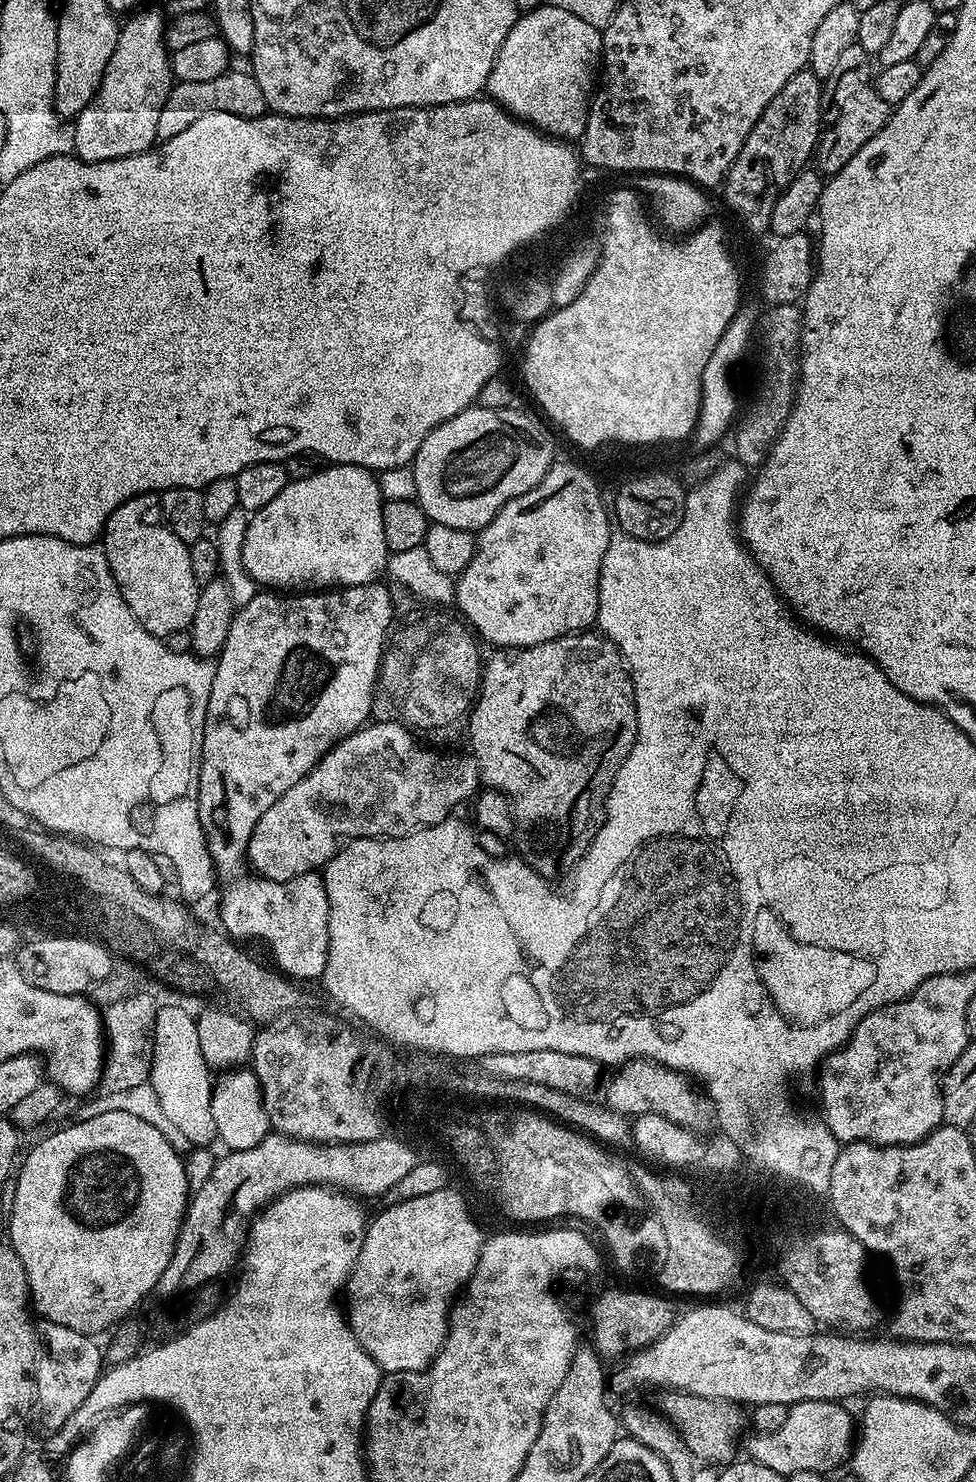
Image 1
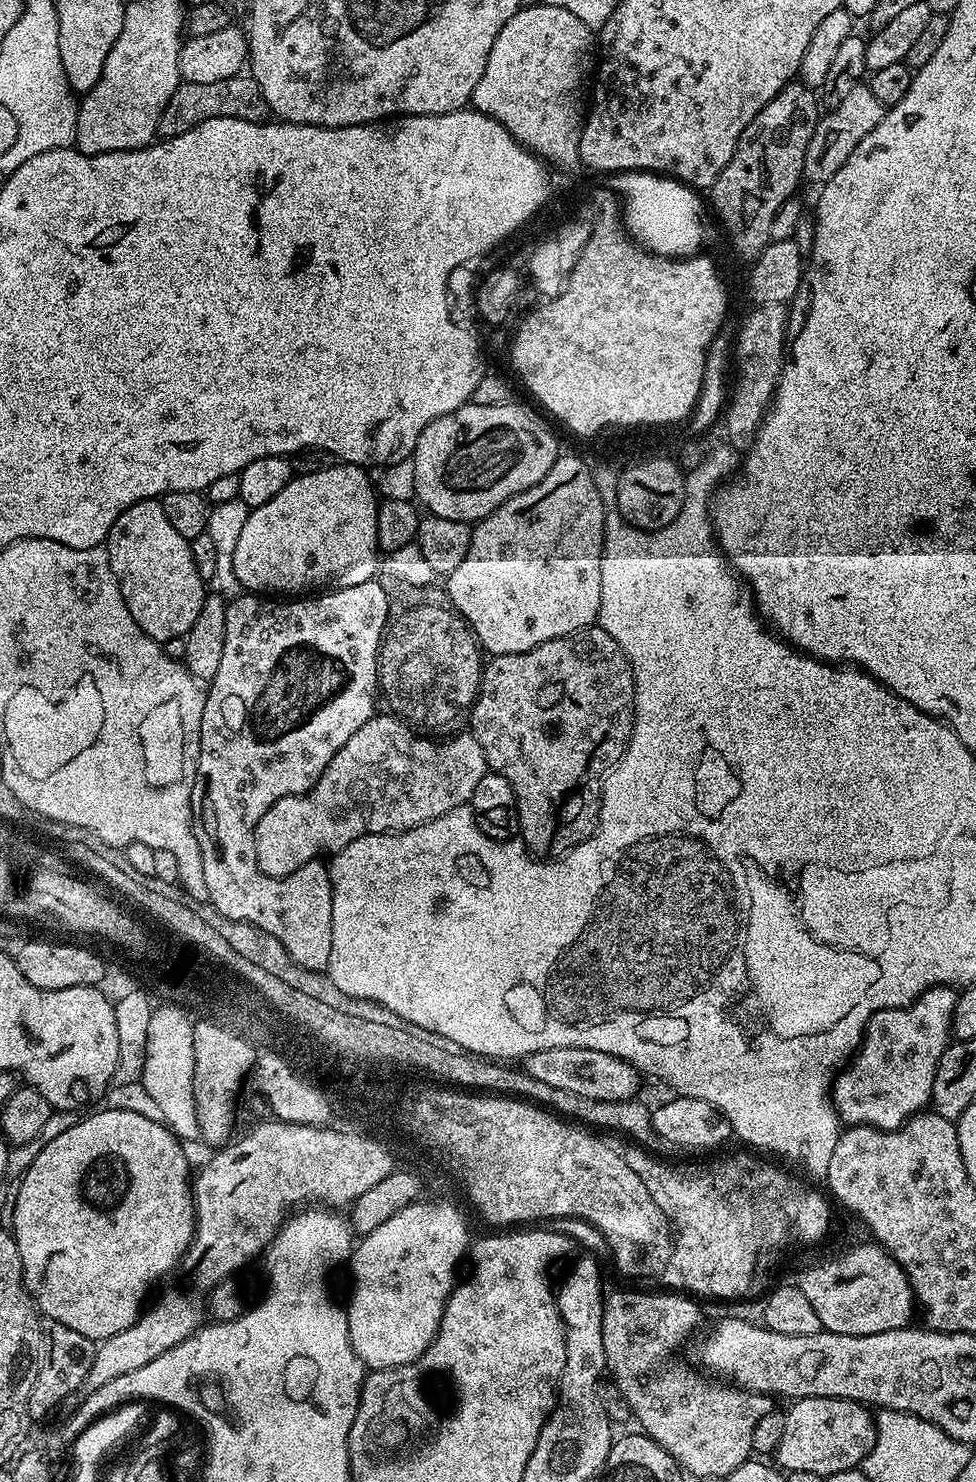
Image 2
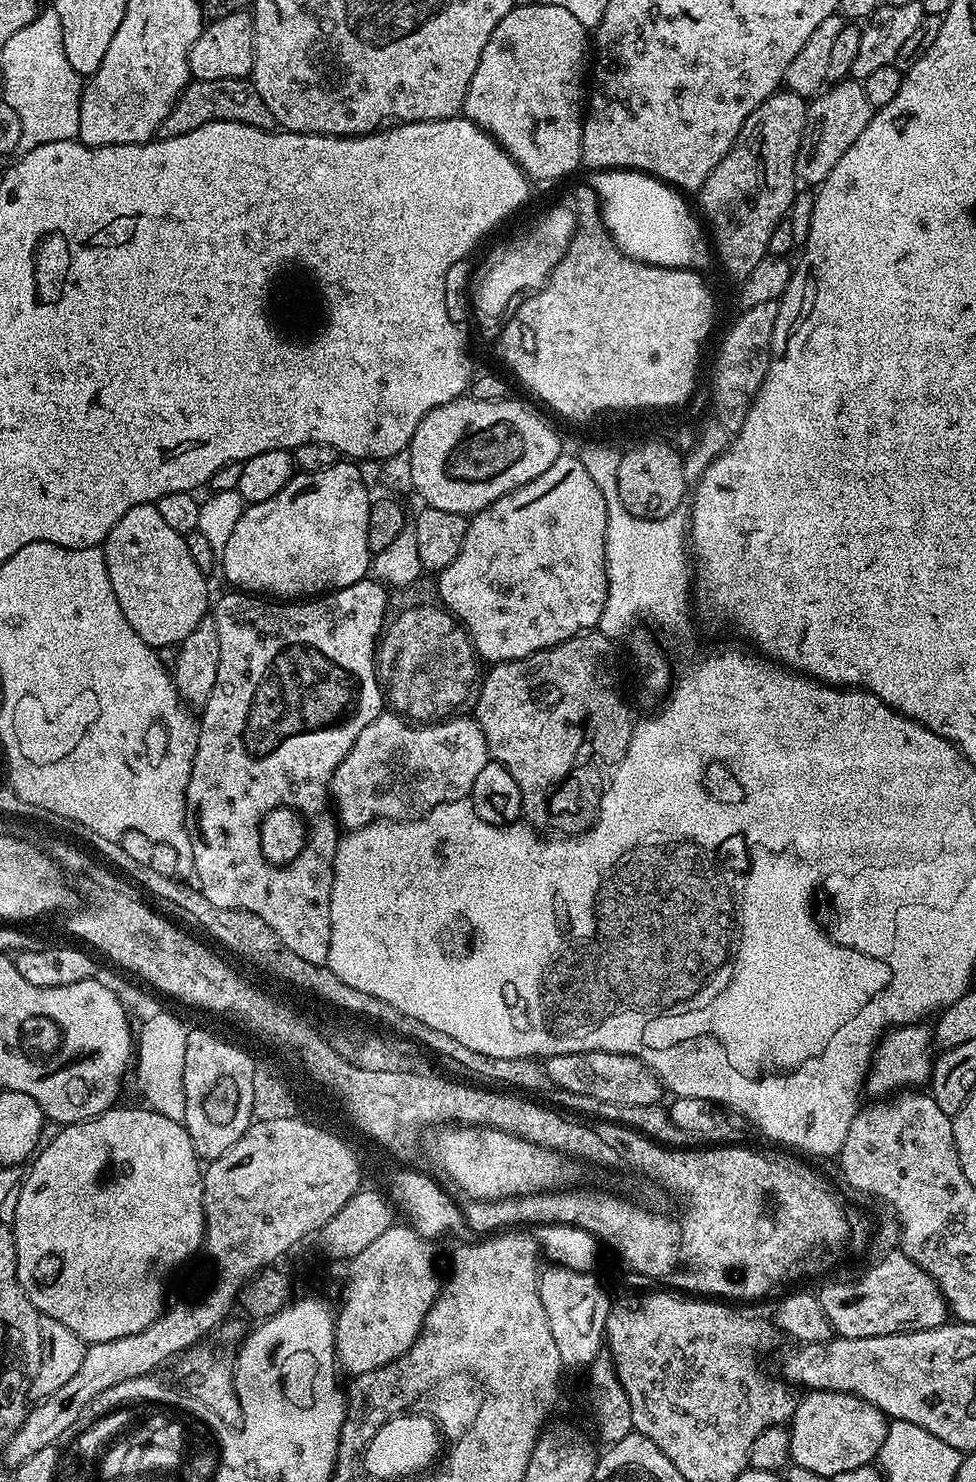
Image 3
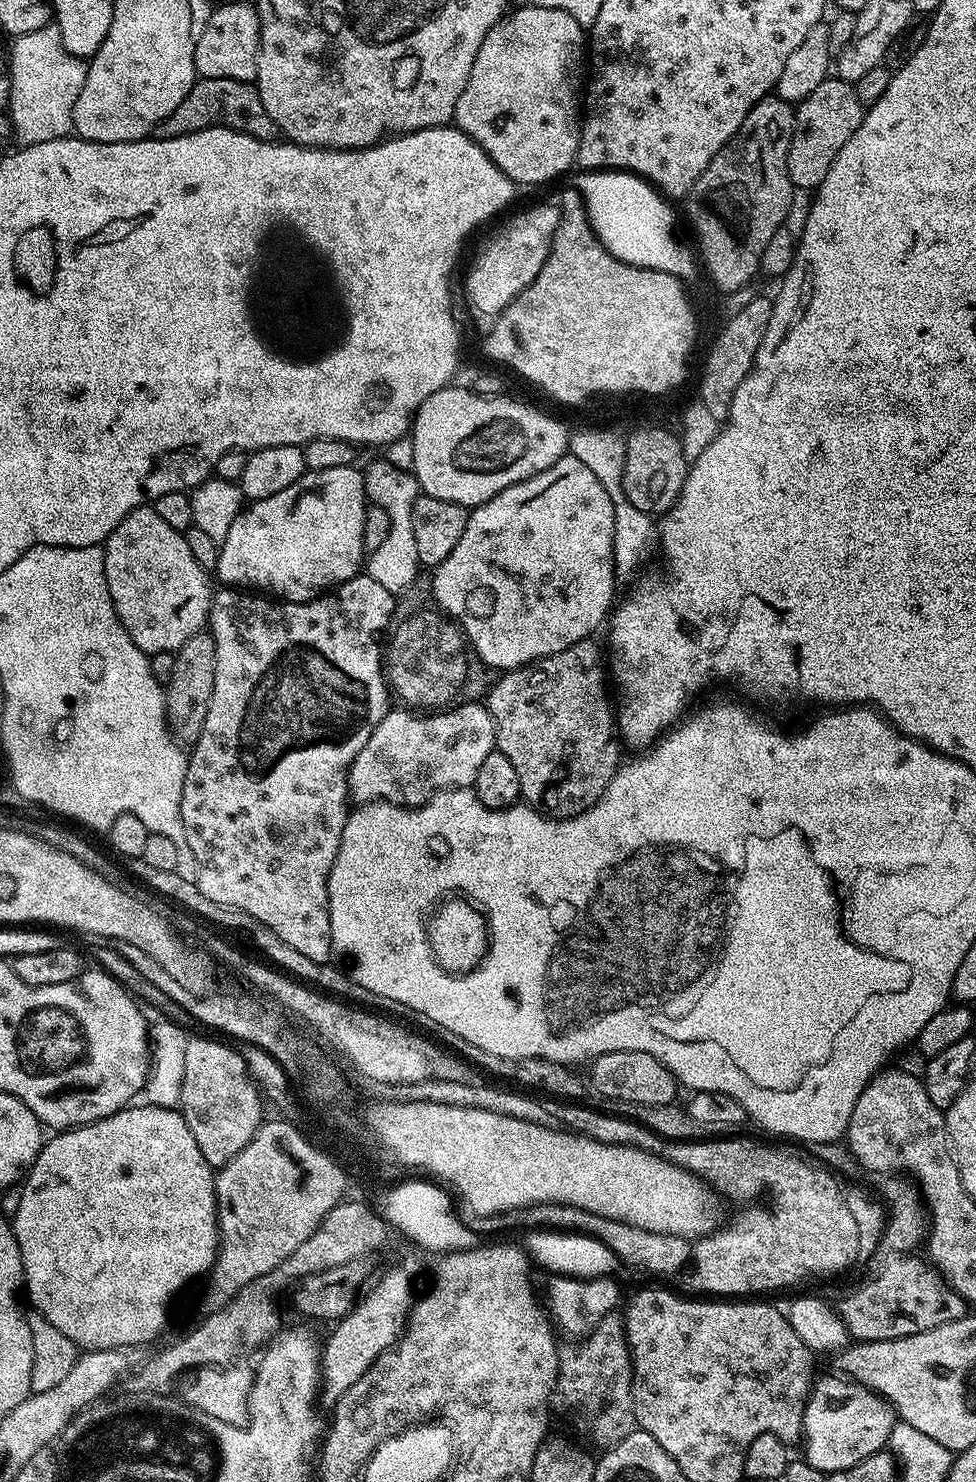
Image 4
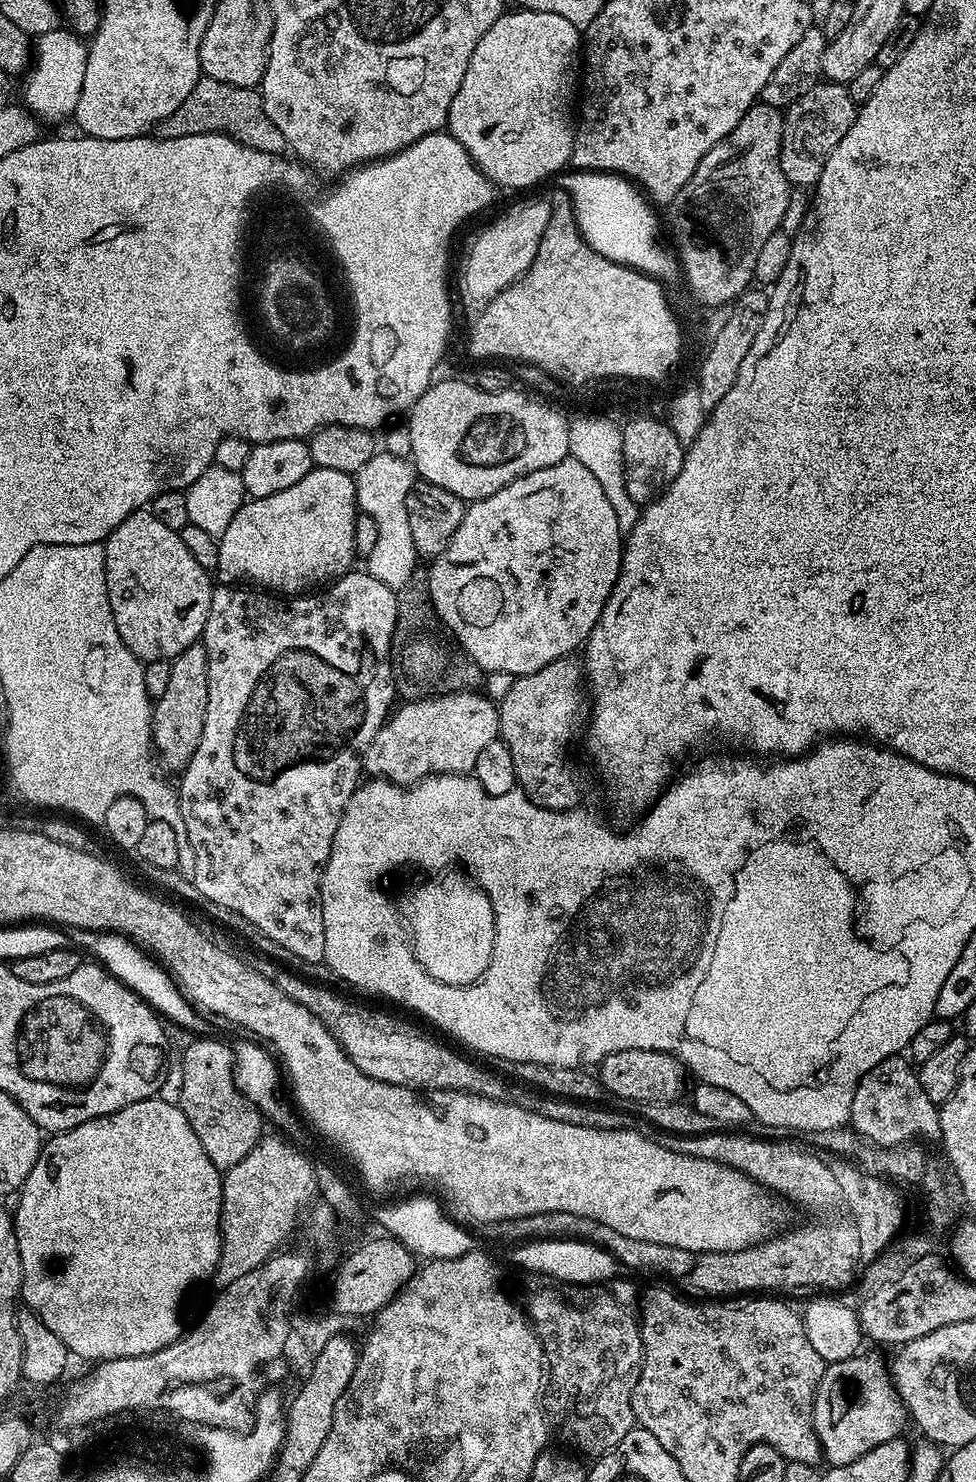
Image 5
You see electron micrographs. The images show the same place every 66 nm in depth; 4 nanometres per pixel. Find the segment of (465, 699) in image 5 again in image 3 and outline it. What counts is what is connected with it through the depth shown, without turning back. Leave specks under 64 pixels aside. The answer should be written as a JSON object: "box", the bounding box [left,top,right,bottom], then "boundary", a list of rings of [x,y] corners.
{"box":[330,714,489,829],"boundary":[[[381,714],[374,722],[370,722],[370,726],[366,726],[362,730],[362,734],[358,736],[358,742],[354,742],[354,746],[350,746],[350,750],[346,754],[346,758],[342,758],[342,762],[338,762],[338,766],[332,772],[332,783],[330,785],[330,800],[334,805],[334,815],[345,829],[361,828],[367,824],[371,824],[373,820],[415,820],[421,816],[427,816],[430,810],[434,810],[438,806],[442,806],[451,800],[465,799],[471,793],[474,786],[474,778],[478,778],[478,774],[482,770],[482,766],[486,766],[489,762],[488,743],[479,724],[475,719],[469,718],[467,715],[457,715],[455,718],[443,719],[435,723],[425,723],[423,726],[417,726],[415,723],[409,722],[404,716],[399,714]]]}

